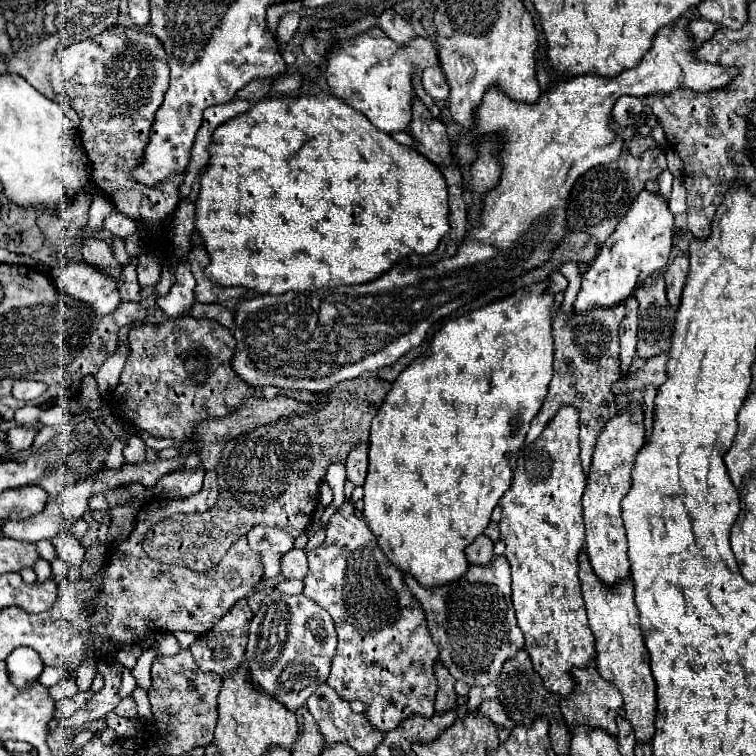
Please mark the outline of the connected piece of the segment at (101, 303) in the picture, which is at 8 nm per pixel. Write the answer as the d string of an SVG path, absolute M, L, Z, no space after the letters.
M68 262L64 268L53 269L50 276L72 298L90 304L98 316L114 312L122 302L118 280L92 264Z

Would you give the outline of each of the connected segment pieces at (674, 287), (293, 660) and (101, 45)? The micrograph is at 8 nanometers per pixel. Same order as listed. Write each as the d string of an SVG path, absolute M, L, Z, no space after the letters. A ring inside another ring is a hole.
M680 254L676 256L668 268L664 270L664 280L666 280L666 294L668 294L668 302L676 308L680 304L680 296L682 296L682 286L686 280L686 272L688 272L688 256Z
M272 590L250 622L246 656L252 656L252 682L296 712L304 706L308 696L326 682L336 644L334 622L324 608L304 594L288 596L280 590Z
M110 28L94 38L66 46L66 54L60 54L64 62L64 82L66 94L70 96L70 106L80 116L80 140L82 148L92 166L92 180L96 186L112 198L118 212L126 214L132 220L144 220L148 224L166 224L168 214L174 214L178 206L178 184L184 176L168 178L164 188L146 188L132 178L132 168L140 162L144 144L148 144L150 126L156 114L156 106L162 104L164 92L168 90L170 70L166 62L166 52L162 42L154 34L146 34L136 28Z

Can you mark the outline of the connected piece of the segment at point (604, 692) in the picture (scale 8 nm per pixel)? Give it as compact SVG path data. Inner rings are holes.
M594 662L588 664L586 668L572 668L572 678L574 678L574 690L568 696L564 696L562 702L560 702L560 710L564 714L566 724L570 728L576 726L576 724L604 728L606 732L616 736L616 732L618 732L616 716L622 708L622 694L618 692L618 688L614 684L608 684L608 680L604 680L598 674Z

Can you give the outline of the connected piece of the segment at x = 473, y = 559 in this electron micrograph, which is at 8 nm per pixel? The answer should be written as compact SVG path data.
M478 536L472 544L468 544L468 548L464 548L464 554L468 558L470 564L488 564L494 558L494 542L486 536Z

